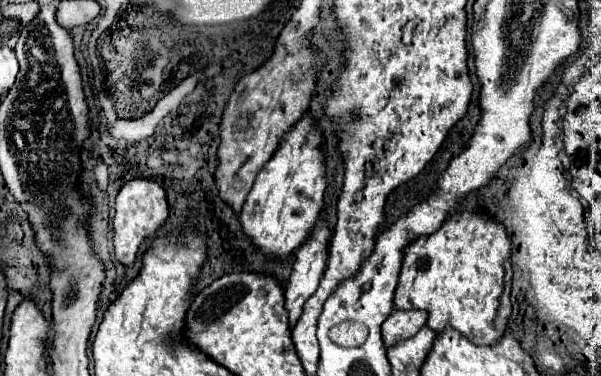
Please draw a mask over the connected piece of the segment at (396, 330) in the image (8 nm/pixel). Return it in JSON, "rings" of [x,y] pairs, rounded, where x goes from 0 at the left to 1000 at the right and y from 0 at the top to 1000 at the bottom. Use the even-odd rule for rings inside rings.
{"rings":[[[656,822],[652,838],[636,859],[636,907],[639,923],[649,928],[656,912],[669,902],[682,902],[696,886],[709,859],[705,827],[662,827]]]}

